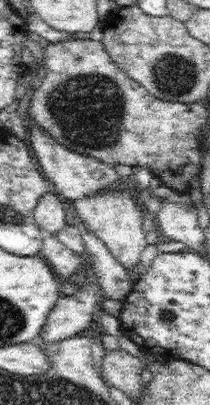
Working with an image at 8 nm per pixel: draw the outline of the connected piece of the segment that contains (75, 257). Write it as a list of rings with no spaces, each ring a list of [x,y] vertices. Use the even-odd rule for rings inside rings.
[[[44,233],[43,239],[40,254],[54,266],[57,278],[71,277],[82,264],[81,254],[66,248],[54,233]]]

